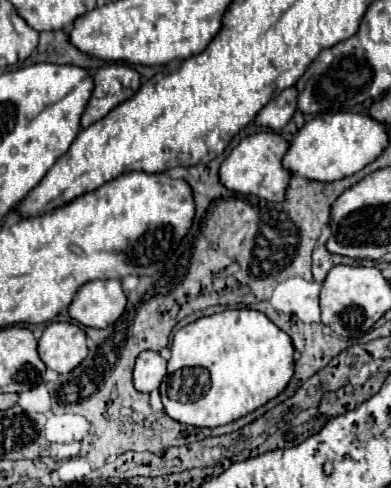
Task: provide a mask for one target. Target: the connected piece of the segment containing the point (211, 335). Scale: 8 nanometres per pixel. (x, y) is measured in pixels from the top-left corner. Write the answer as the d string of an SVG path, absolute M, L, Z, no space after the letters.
M226 310L208 318L200 318L180 328L172 338L172 358L168 360L168 374L160 384L160 396L164 412L188 426L214 428L234 422L268 400L276 398L290 382L294 374L294 346L288 334L276 328L262 312L256 310Z

